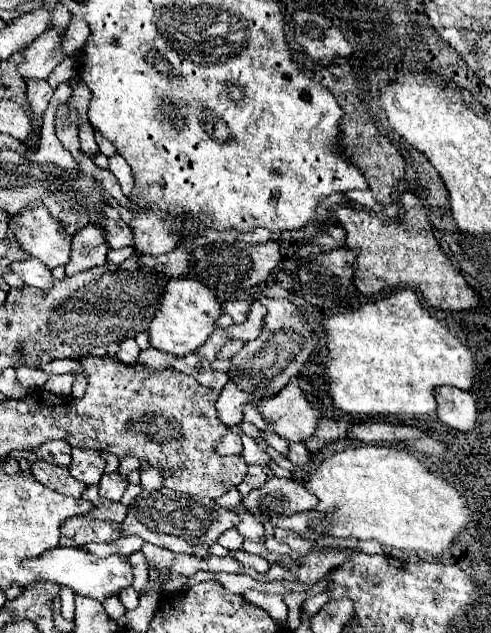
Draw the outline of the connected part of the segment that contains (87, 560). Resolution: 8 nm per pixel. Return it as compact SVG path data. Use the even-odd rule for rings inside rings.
M52 548L36 558L28 558L24 560L24 568L34 572L36 582L44 584L44 582L54 582L54 584L62 584L74 590L74 594L82 594L82 596L90 596L96 600L104 600L110 594L118 594L122 588L132 584L132 566L130 562L126 562L124 556L108 556L108 558L98 558L92 556L90 552L78 550L78 548Z

